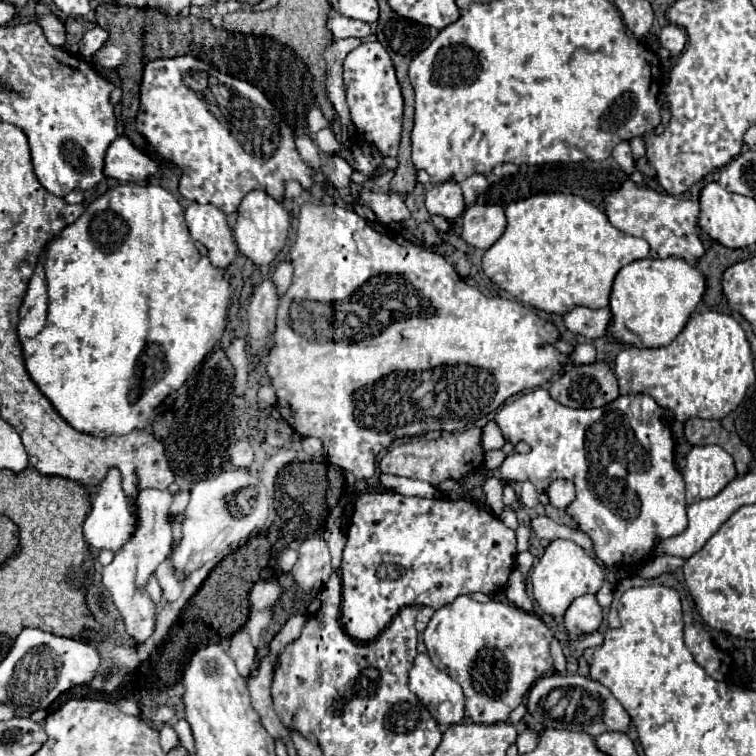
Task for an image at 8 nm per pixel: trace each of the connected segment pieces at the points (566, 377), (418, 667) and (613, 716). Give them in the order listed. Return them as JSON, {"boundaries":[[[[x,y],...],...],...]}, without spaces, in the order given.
{"boundaries":[[[[594,362],[566,370],[550,384],[548,392],[564,406],[596,408],[618,398],[618,382],[606,362]]],[[[418,654],[410,668],[410,690],[422,700],[438,724],[452,726],[464,718],[462,686],[448,674],[440,672],[428,658]]],[[[552,674],[542,676],[528,694],[528,712],[536,718],[542,726],[572,730],[572,732],[586,732],[590,736],[598,736],[602,732],[628,732],[630,728],[630,714],[624,706],[614,698],[614,694],[596,680],[584,678],[580,674]]]]}

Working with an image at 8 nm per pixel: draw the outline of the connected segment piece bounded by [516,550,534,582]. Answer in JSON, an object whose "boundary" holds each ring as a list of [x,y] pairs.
{"boundary":[[[528,550],[522,552],[522,554],[518,554],[518,558],[516,558],[516,568],[522,572],[524,582],[526,582],[526,578],[528,578],[530,568],[532,568],[532,562],[534,562],[534,556],[532,556]]]}

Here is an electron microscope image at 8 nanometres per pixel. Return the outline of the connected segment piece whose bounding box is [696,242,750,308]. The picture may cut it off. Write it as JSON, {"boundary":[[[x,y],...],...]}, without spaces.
{"boundary":[[[714,242],[706,254],[696,262],[696,268],[704,274],[704,280],[706,280],[706,294],[704,294],[704,304],[710,308],[710,306],[716,306],[720,300],[722,300],[722,274],[728,266],[732,266],[734,262],[742,262],[742,260],[748,260],[750,258],[750,252],[744,248],[744,250],[732,250],[732,248],[726,248],[718,242]]]}

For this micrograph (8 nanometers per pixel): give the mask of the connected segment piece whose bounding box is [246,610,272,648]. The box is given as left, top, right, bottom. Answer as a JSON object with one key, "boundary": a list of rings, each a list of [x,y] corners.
{"boundary":[[[260,610],[258,614],[252,612],[250,618],[248,618],[248,622],[246,622],[246,626],[248,626],[248,630],[250,630],[252,644],[254,644],[256,648],[258,648],[260,642],[262,642],[262,632],[264,632],[264,628],[268,626],[270,618],[272,618],[272,612],[270,612],[270,610]]]}

